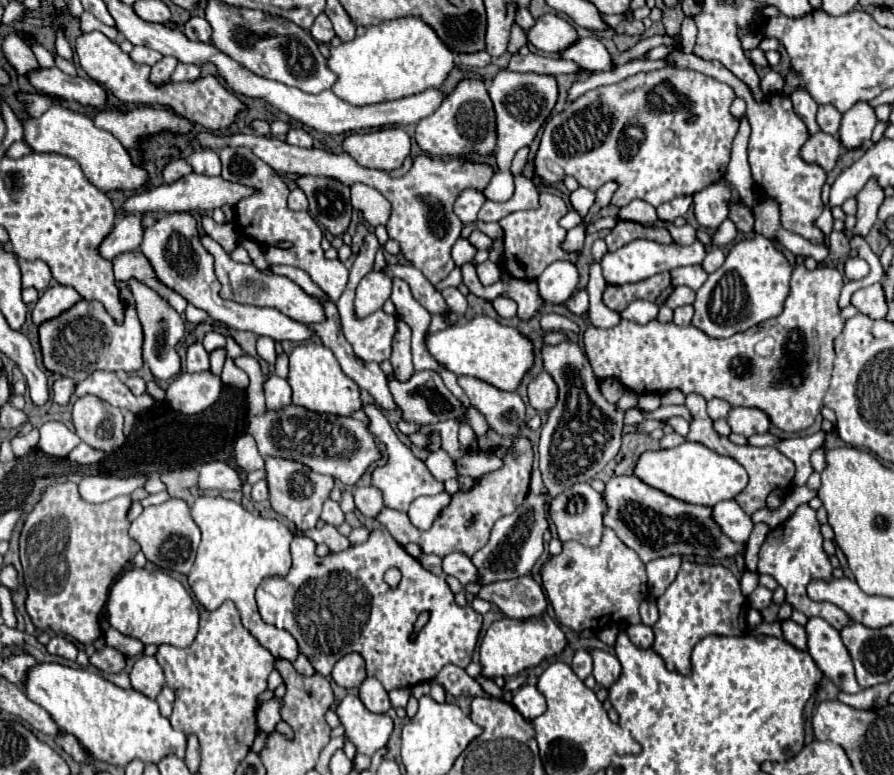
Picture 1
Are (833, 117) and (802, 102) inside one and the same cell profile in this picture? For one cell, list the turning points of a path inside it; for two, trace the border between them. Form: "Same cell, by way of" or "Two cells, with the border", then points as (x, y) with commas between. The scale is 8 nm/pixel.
Two cells, with the border (817, 105), (816, 120), (819, 124), (819, 127), (821, 128), (821, 131)

